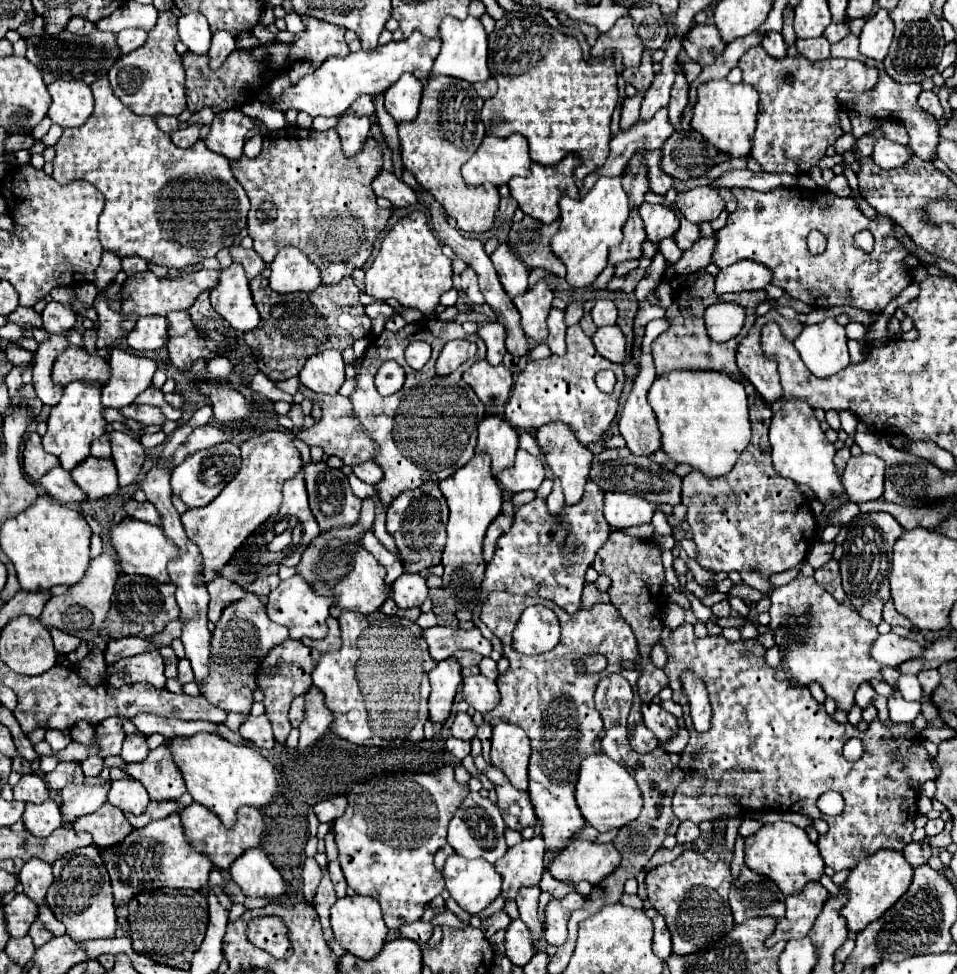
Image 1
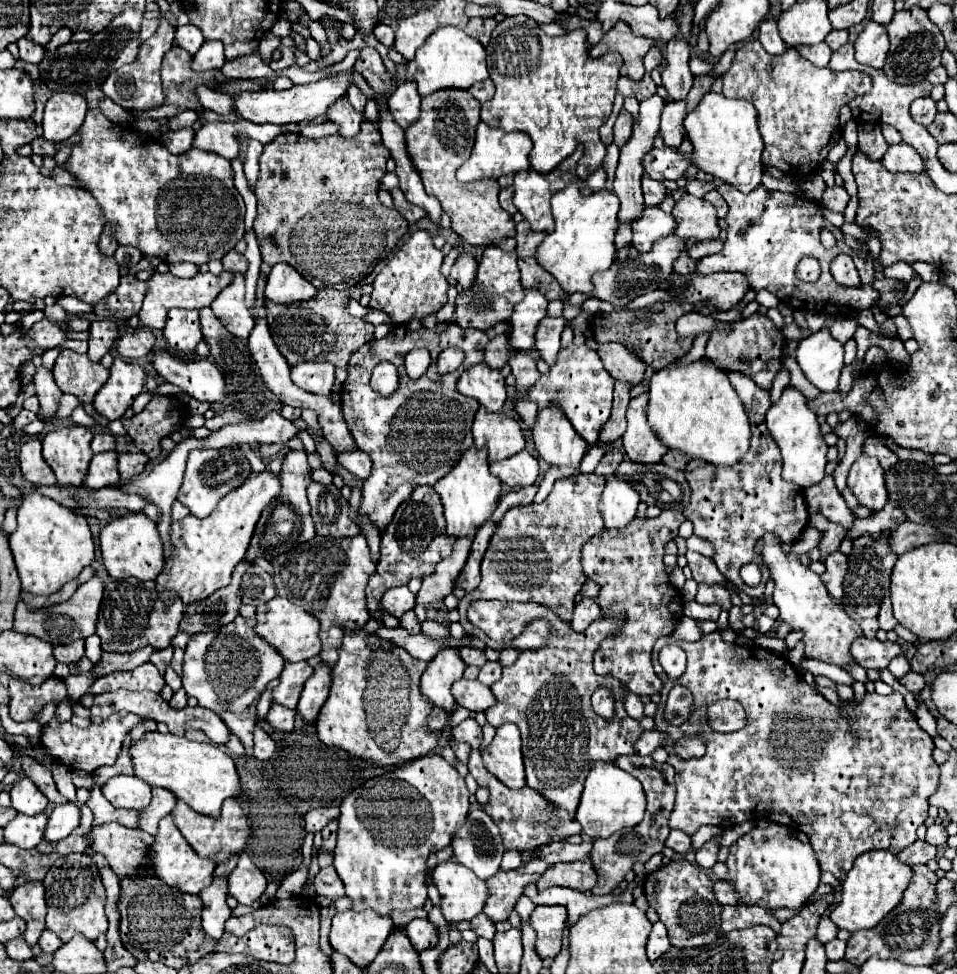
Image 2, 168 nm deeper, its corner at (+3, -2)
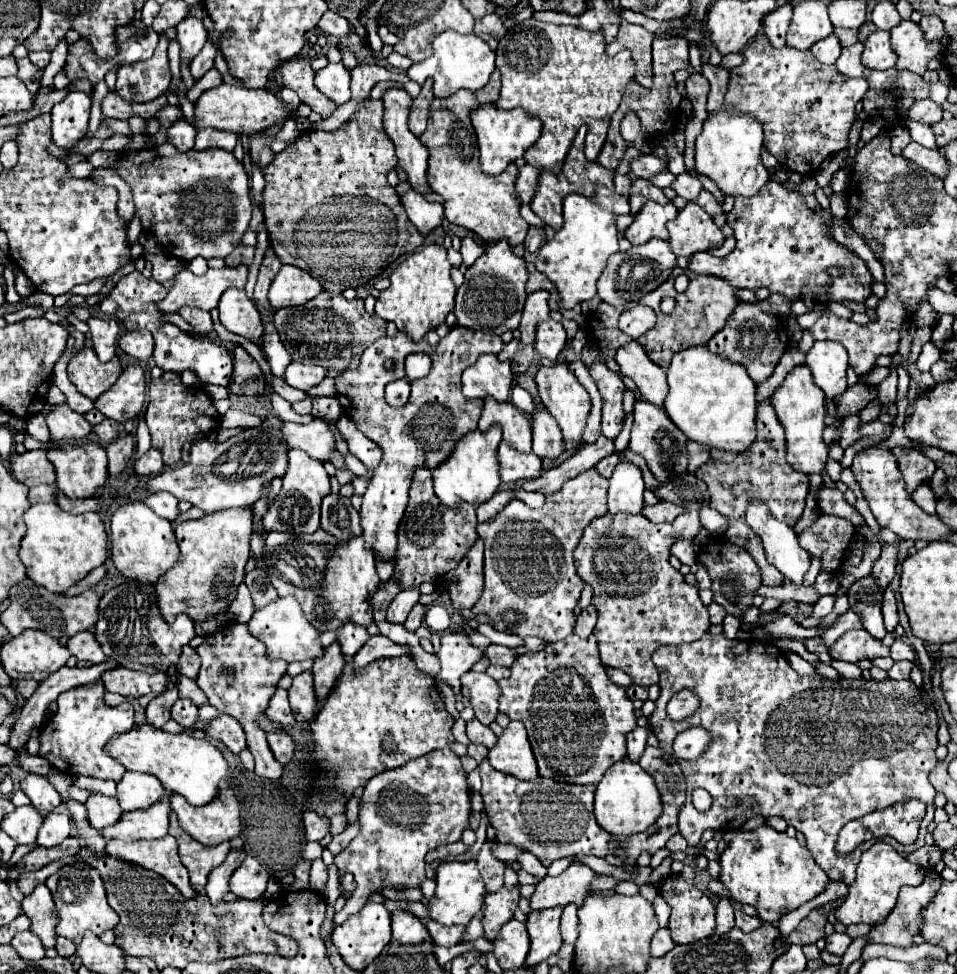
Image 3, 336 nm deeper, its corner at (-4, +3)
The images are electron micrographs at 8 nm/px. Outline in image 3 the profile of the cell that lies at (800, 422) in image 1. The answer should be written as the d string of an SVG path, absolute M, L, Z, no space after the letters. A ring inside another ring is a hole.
M798 365L794 367L784 383L772 393L770 403L778 415L778 421L784 427L786 433L786 461L794 471L800 473L822 473L824 465L828 461L828 447L822 441L822 431L824 431L824 413L826 413L826 403L824 403L824 393L812 383L812 373L808 365Z

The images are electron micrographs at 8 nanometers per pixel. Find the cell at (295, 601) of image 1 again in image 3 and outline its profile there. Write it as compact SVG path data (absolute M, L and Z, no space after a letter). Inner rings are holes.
M294 597L276 599L266 607L258 609L248 623L248 631L266 645L268 659L284 659L286 663L292 663L292 661L316 659L324 653L320 643L320 633L316 633L316 629L302 615L300 603Z

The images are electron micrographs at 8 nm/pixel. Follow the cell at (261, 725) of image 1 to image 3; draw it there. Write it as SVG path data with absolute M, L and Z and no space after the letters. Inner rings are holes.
M268 733L268 745L278 763L286 765L294 757L294 739L286 733Z

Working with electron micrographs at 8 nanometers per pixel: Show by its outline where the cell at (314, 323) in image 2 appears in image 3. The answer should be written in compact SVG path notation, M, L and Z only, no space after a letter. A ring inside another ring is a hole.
M326 291L310 301L310 309L286 307L276 311L274 325L294 363L310 363L338 371L356 369L360 365L360 355L364 349L386 335L386 321L372 317L364 309L362 299L356 297L354 301L346 301L342 295L326 295Z

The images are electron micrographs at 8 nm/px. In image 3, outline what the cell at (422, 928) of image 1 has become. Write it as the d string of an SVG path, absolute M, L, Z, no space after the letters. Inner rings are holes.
M432 919L426 921L426 929L428 933L432 935L434 943L436 945L442 945L442 947L452 947L452 945L458 945L464 937L464 931L466 927L464 925L456 925L456 927L446 927L446 925L440 925Z

